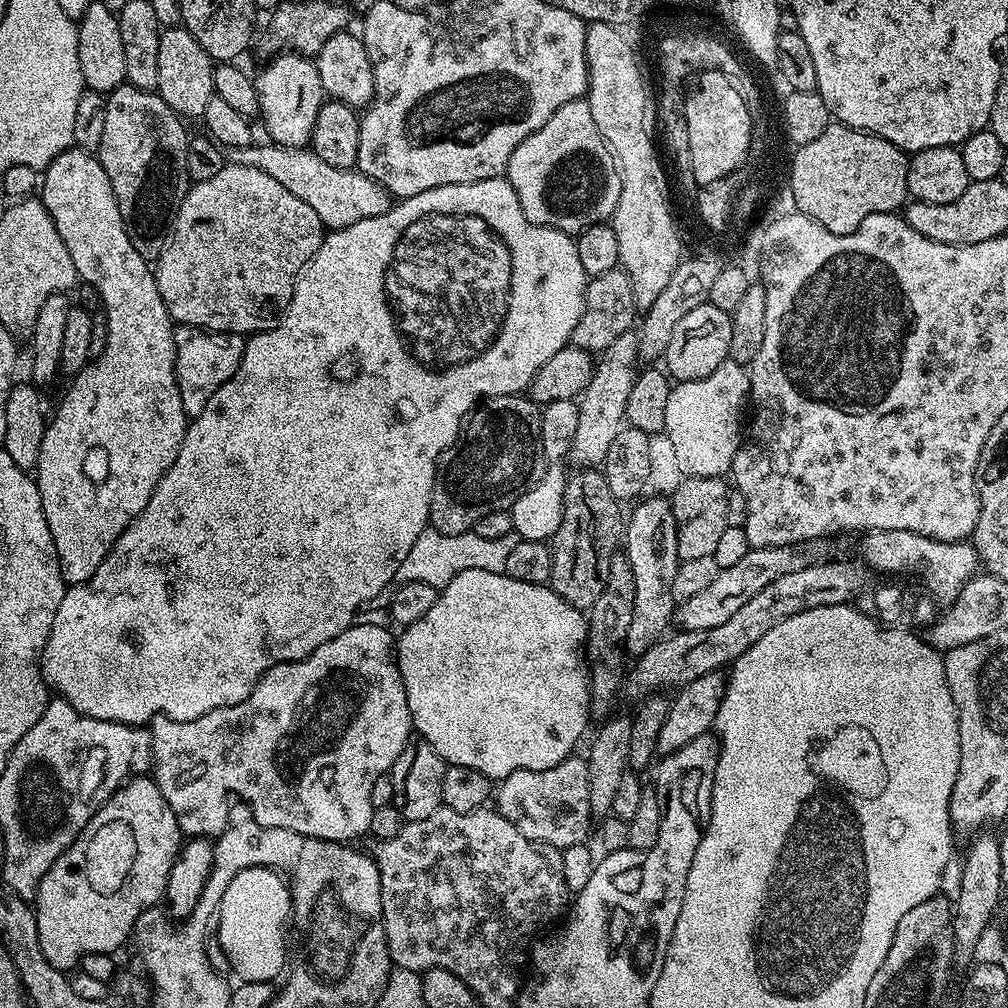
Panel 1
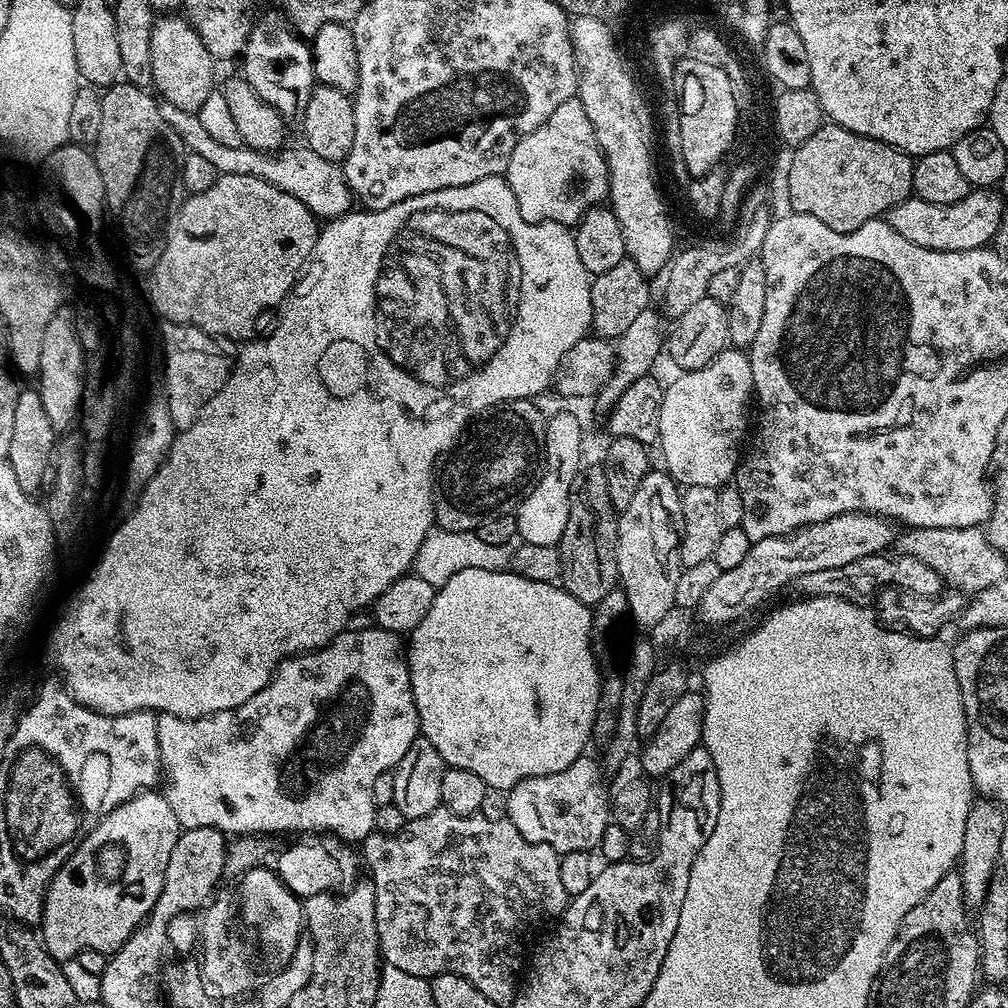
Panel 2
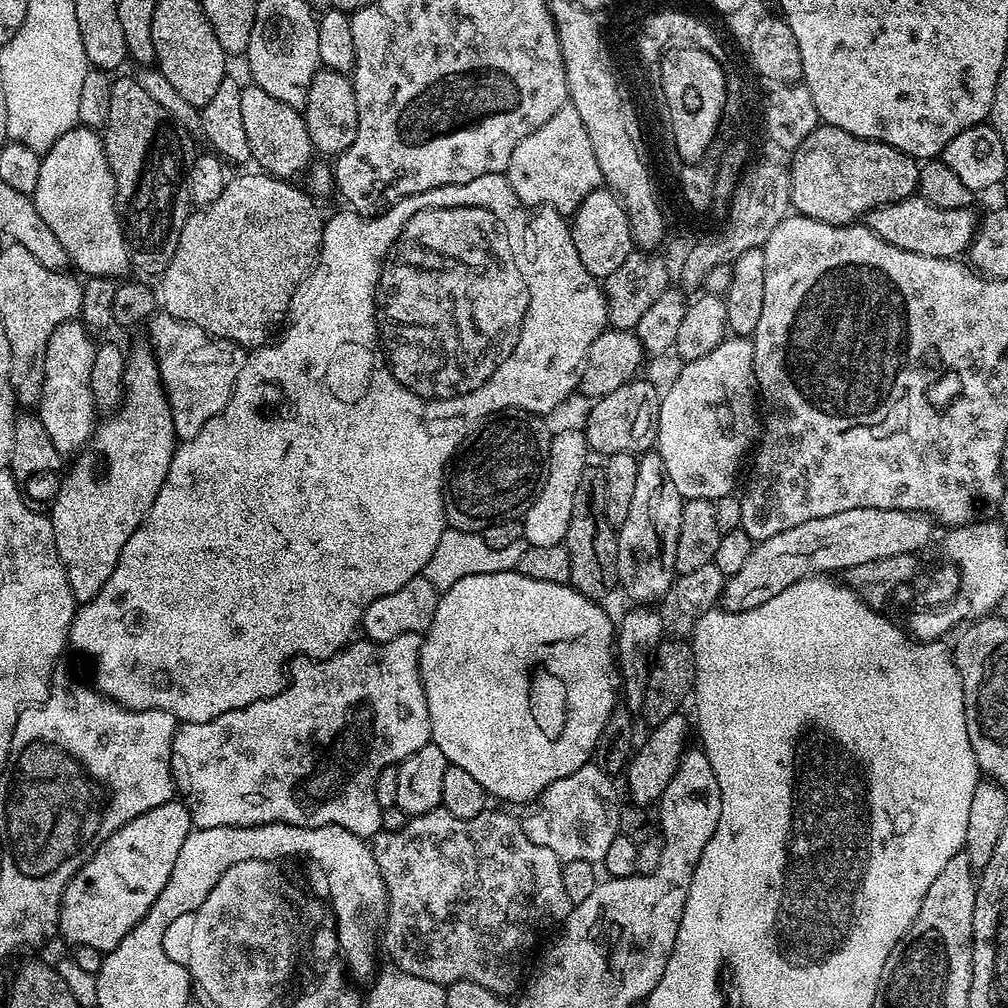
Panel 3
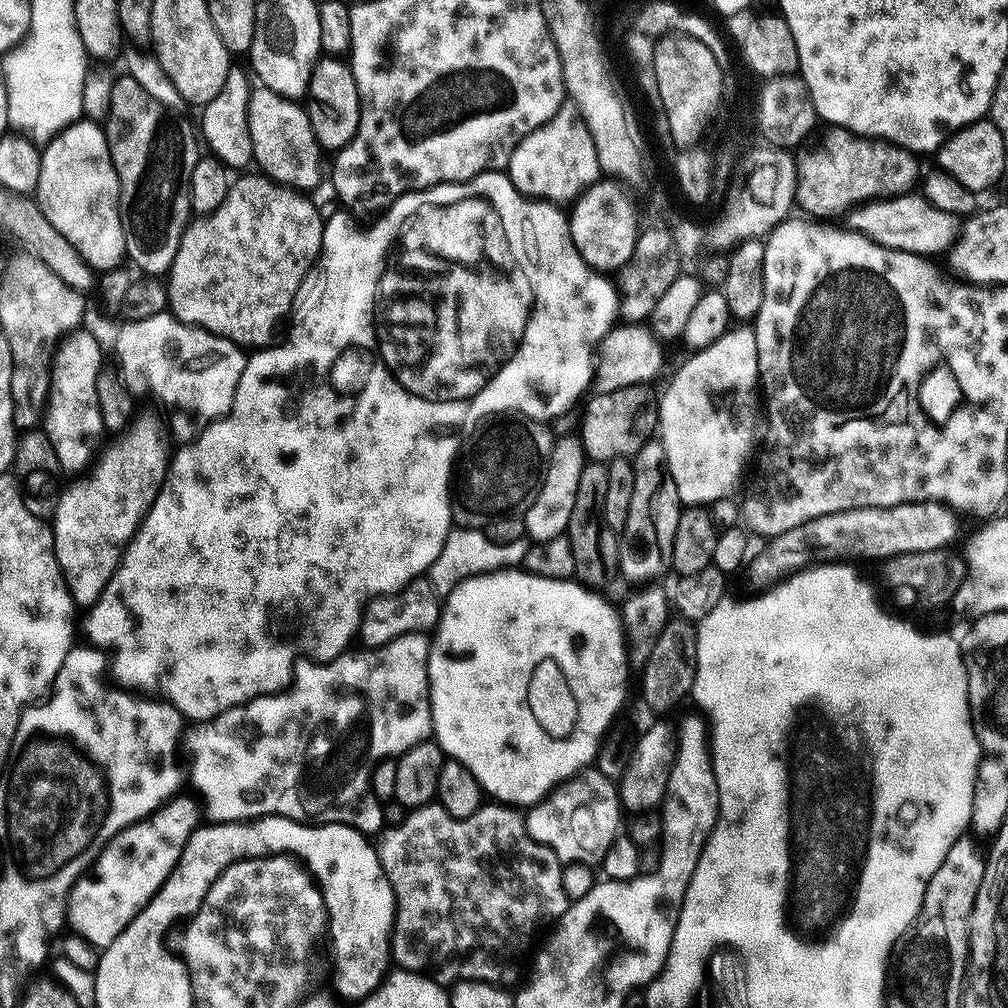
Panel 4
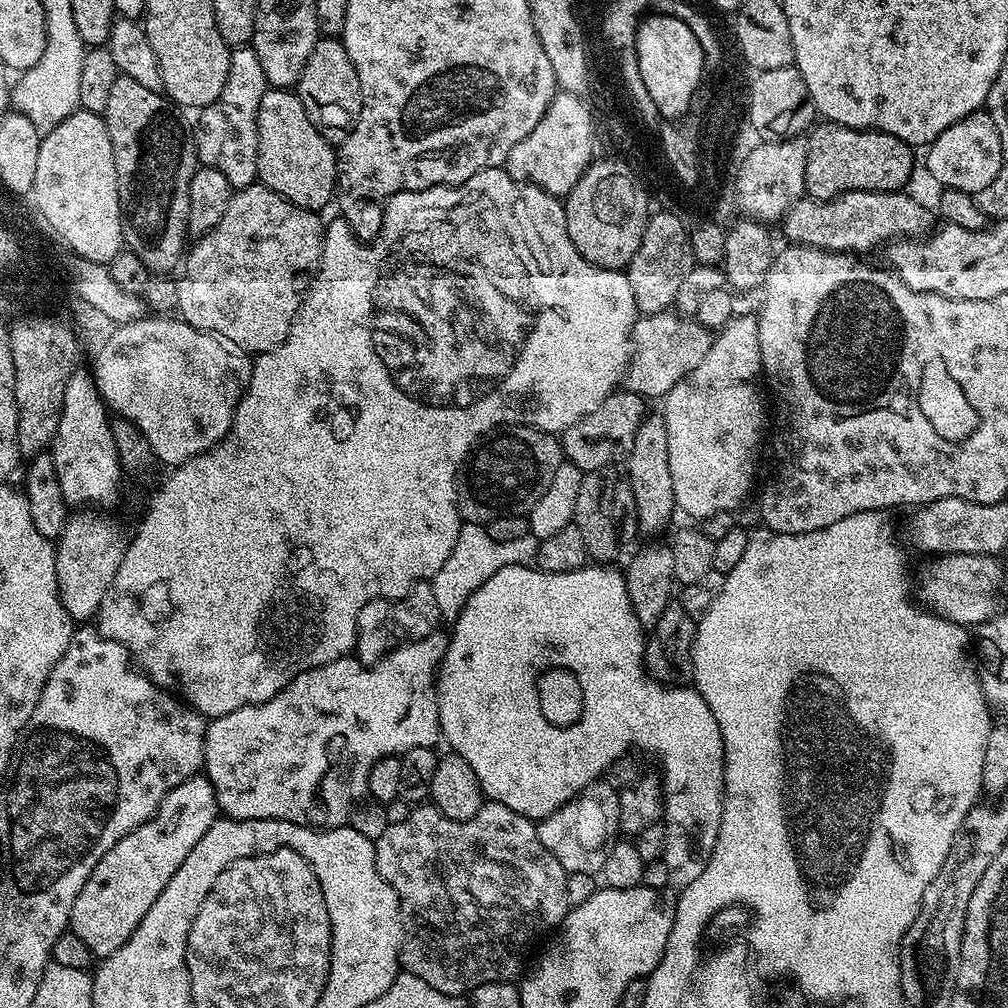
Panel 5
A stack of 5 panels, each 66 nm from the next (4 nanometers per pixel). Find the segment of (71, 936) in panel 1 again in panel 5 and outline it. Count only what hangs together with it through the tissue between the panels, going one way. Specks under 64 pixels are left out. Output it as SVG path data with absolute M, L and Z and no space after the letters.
M197 774L189 780L183 780L177 788L171 788L164 797L164 801L161 802L160 809L152 815L152 819L122 837L98 862L98 866L94 866L94 870L88 876L86 886L82 886L82 890L74 902L70 921L70 931L78 934L78 938L82 938L82 942L86 942L86 946L90 946L93 957L103 958L114 954L114 950L121 948L130 938L130 934L134 934L138 922L142 922L142 918L146 918L146 910L150 910L150 906L154 906L154 898L158 898L158 894L162 894L166 882L170 882L170 878L174 878L174 870L178 870L178 866L182 866L186 854L190 854L190 850L194 850L198 838L202 838L202 834L206 834L206 830L210 830L210 826L217 818L218 805L214 786L208 781L207 775Z

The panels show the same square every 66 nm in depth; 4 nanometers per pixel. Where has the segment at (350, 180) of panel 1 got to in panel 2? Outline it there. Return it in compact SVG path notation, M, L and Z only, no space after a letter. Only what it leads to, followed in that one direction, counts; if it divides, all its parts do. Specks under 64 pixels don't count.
M172 108L168 112L168 121L174 126L178 138L182 138L185 149L194 154L202 154L202 158L210 158L219 175L246 174L268 180L274 186L278 186L278 190L286 190L286 194L298 198L298 202L302 202L317 218L335 218L353 211L354 197L344 180L341 165L321 158L306 146L299 146L300 148L285 146L279 152L222 146L222 142L214 142L214 138L210 138L210 133L202 127L197 113Z

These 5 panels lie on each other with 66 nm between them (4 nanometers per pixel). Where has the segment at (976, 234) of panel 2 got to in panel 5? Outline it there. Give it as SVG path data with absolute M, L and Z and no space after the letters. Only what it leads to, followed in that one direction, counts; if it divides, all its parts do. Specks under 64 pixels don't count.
M858 190L857 192L844 192L840 196L836 196L833 200L813 200L811 198L801 198L796 201L795 204L789 208L788 212L782 217L782 225L784 224L784 236L785 241L791 242L792 244L805 244L808 248L825 248L827 252L846 252L852 254L865 254L871 248L876 248L881 244L881 246L887 245L893 240L898 240L901 238L920 238L925 234L931 233L933 231L934 225L932 225L932 216L928 213L928 208L924 204L919 204L912 196L907 196L907 191L901 190L898 192L871 192L870 190Z

